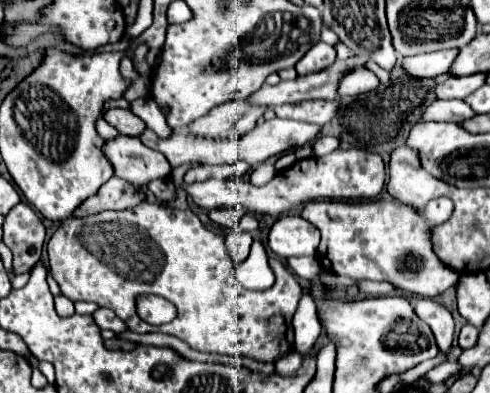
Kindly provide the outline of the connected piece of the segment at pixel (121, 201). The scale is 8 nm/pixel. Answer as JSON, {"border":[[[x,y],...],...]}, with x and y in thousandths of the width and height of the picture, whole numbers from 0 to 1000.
{"border":[[[227,450],[194,496],[178,501],[165,527],[157,527],[149,537],[145,552],[178,552],[178,547],[194,547],[206,542],[214,532],[231,532],[231,537],[247,537],[247,532],[263,532],[280,517],[288,517],[292,501],[284,491],[276,491],[263,466]]]}

